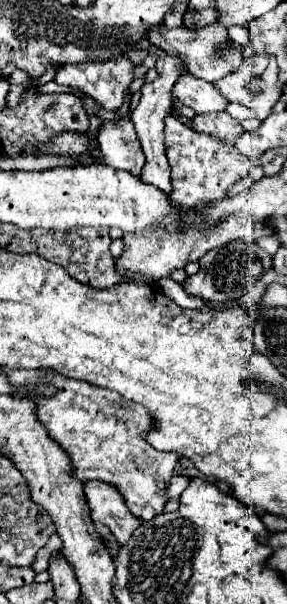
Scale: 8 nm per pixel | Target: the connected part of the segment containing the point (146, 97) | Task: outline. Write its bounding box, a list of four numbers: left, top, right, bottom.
[131,46,187,194]

